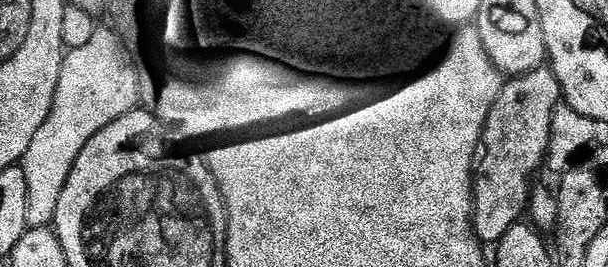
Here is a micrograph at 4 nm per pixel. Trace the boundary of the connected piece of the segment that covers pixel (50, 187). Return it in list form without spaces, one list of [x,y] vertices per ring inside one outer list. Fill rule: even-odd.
[[[96,26],[93,37],[86,45],[67,51],[63,56],[61,77],[57,81],[57,93],[53,97],[53,109],[49,109],[49,117],[41,129],[37,129],[37,137],[25,149],[21,166],[25,173],[25,189],[27,190],[27,226],[51,227],[57,217],[57,205],[61,202],[61,192],[65,190],[65,181],[69,181],[69,173],[73,173],[73,165],[77,157],[81,157],[81,149],[105,129],[105,125],[113,125],[117,117],[125,117],[125,113],[136,110],[140,106],[139,69],[123,40],[110,26]]]

